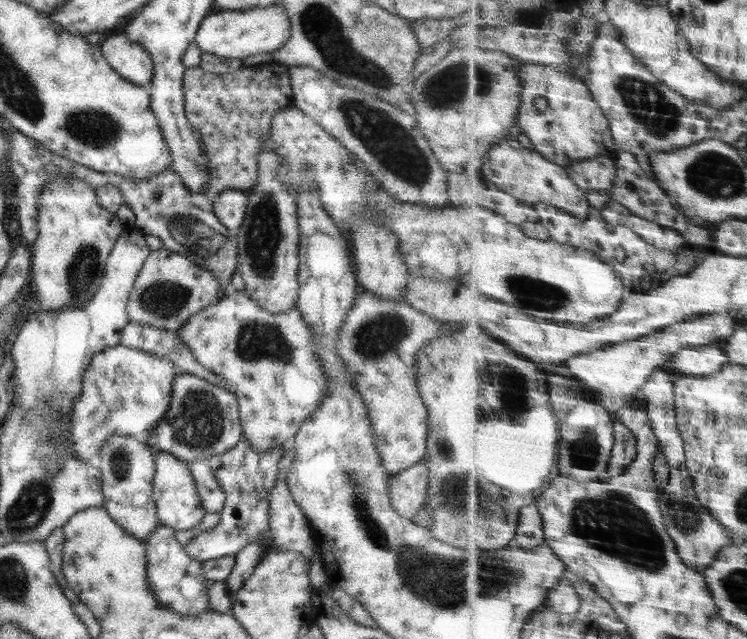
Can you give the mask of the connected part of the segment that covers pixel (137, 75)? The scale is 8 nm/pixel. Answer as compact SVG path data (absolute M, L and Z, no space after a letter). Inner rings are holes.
M120 33L106 38L100 50L108 64L122 78L146 87L151 82L155 62L142 45Z

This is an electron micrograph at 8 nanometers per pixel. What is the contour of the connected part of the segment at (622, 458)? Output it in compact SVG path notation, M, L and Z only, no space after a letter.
M616 421L615 429L617 430L617 444L613 450L613 460L609 469L612 477L624 475L638 458L638 435L620 421Z

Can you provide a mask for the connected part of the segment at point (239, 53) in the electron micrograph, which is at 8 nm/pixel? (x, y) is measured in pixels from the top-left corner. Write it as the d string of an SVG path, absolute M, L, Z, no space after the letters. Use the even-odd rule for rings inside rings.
M280 3L266 8L254 7L237 11L212 11L205 15L196 31L200 50L218 57L244 59L256 54L270 54L282 48L292 34L292 24L286 9Z

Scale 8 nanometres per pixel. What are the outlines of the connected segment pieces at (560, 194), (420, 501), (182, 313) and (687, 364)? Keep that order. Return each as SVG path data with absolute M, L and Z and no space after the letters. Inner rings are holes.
M509 137L501 140L490 149L488 155L488 178L502 186L504 190L510 190L516 198L522 198L524 202L535 205L536 202L548 202L567 211L573 212L578 218L587 219L592 212L591 202L584 193L584 189L573 179L567 167L560 166L552 159L546 158L540 151L522 146L517 138ZM508 182L508 184L502 184Z
M425 460L406 468L388 479L390 504L396 514L412 521L427 501L429 485Z
M163 246L152 250L144 261L128 295L126 312L130 321L138 322L141 326L177 333L186 318L220 300L218 287L218 278L210 270L196 266L181 254Z
M718 344L714 346L696 346L682 350L670 362L670 370L675 372L676 377L704 376L710 377L720 373L722 368L730 365L731 361L725 348L720 350Z

